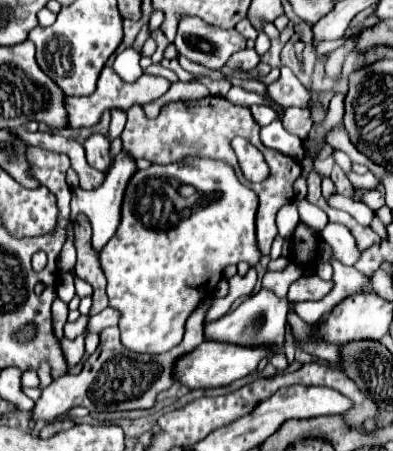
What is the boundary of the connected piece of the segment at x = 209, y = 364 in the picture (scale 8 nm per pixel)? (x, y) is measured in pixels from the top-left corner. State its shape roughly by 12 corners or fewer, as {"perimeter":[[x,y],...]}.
{"perimeter":[[202,342],[174,366],[188,388],[252,374],[266,346]]}

